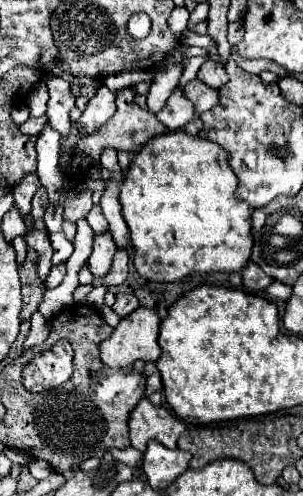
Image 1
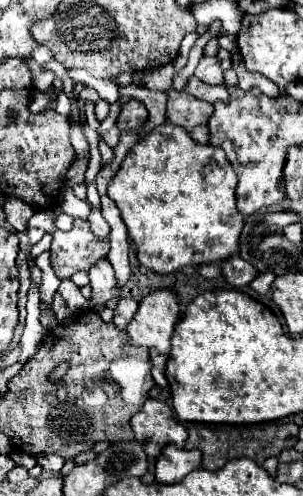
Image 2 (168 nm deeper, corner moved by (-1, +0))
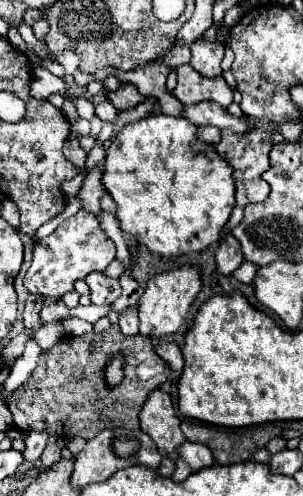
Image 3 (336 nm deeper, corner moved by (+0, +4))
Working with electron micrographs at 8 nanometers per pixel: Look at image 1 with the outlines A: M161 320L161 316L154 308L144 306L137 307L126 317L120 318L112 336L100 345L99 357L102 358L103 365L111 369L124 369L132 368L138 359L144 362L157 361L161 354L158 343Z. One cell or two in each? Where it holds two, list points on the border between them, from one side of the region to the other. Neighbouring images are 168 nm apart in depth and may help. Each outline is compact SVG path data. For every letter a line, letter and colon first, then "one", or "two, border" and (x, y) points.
A: one

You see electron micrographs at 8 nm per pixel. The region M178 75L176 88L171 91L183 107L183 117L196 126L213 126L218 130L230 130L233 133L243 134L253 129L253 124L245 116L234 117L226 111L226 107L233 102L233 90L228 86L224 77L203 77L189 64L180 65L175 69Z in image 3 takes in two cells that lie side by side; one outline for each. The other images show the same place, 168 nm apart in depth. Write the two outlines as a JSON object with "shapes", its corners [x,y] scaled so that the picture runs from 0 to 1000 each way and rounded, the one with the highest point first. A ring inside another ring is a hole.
{"shapes":[[[[624,129],[581,135],[578,145],[587,169],[564,188],[601,212],[630,214],[663,204],[693,204],[746,218],[769,208],[769,181],[736,153],[670,155]]],[[[663,204],[647,212],[607,214],[604,236],[647,254],[703,254],[719,262],[759,262],[802,270],[835,260],[835,250],[809,234],[772,236],[746,218],[693,204]]]]}

